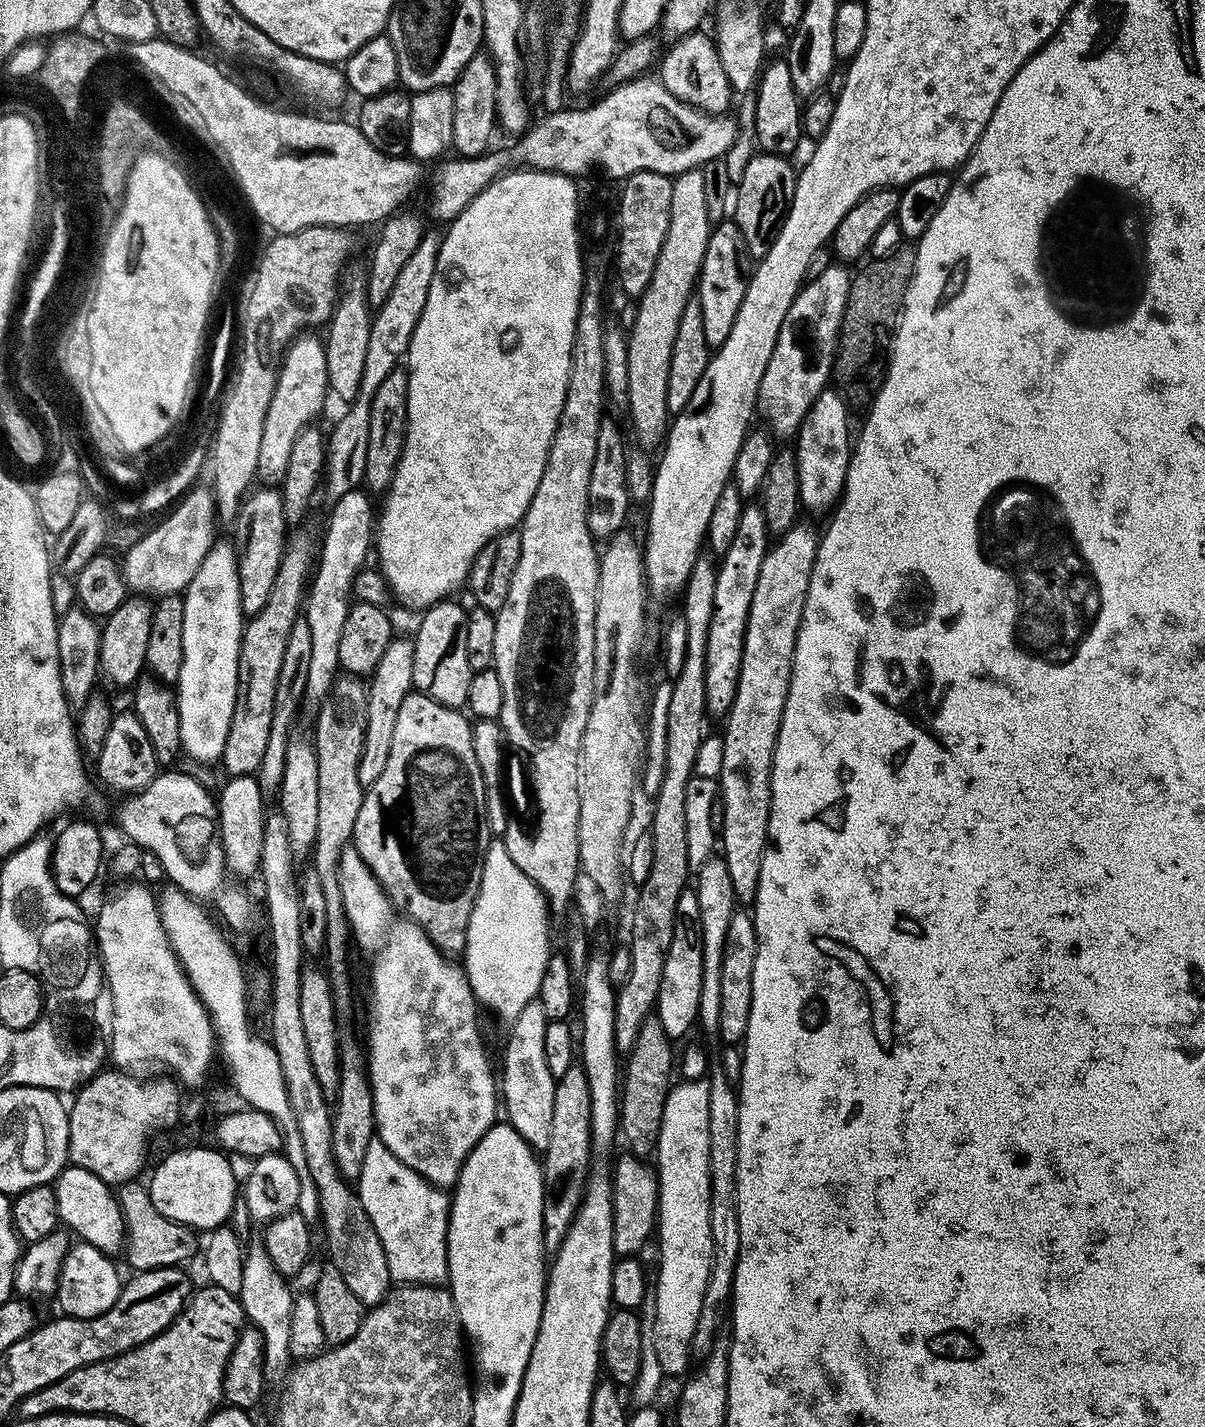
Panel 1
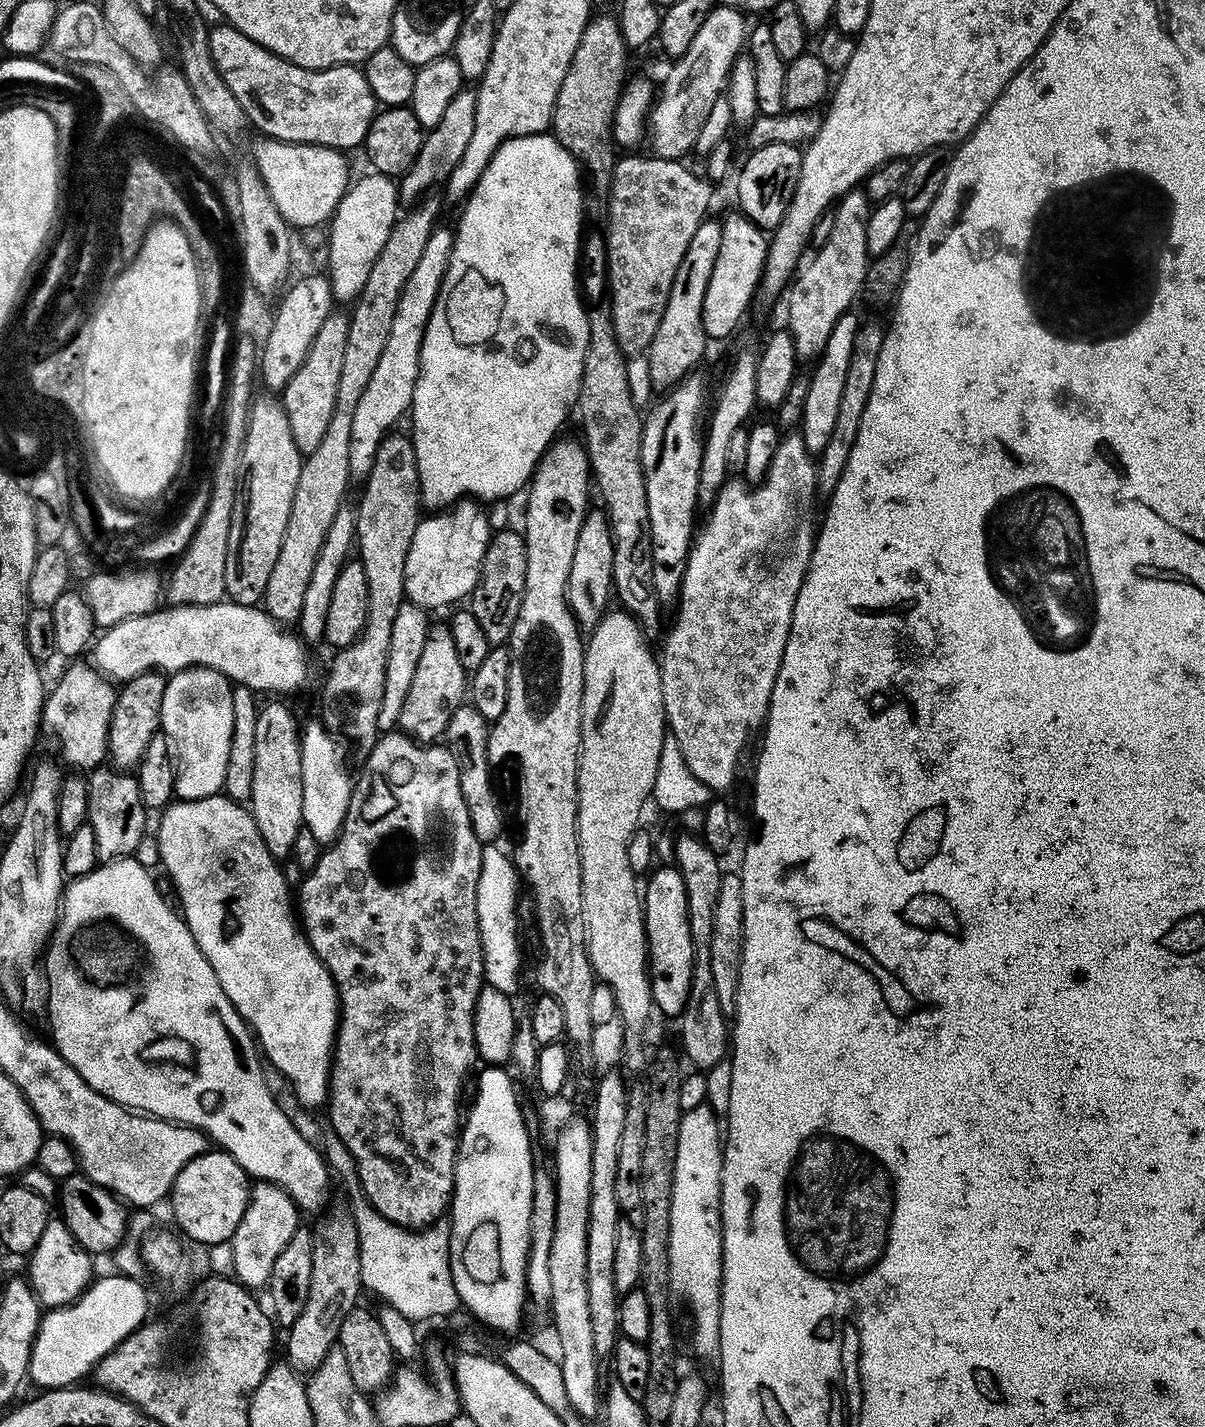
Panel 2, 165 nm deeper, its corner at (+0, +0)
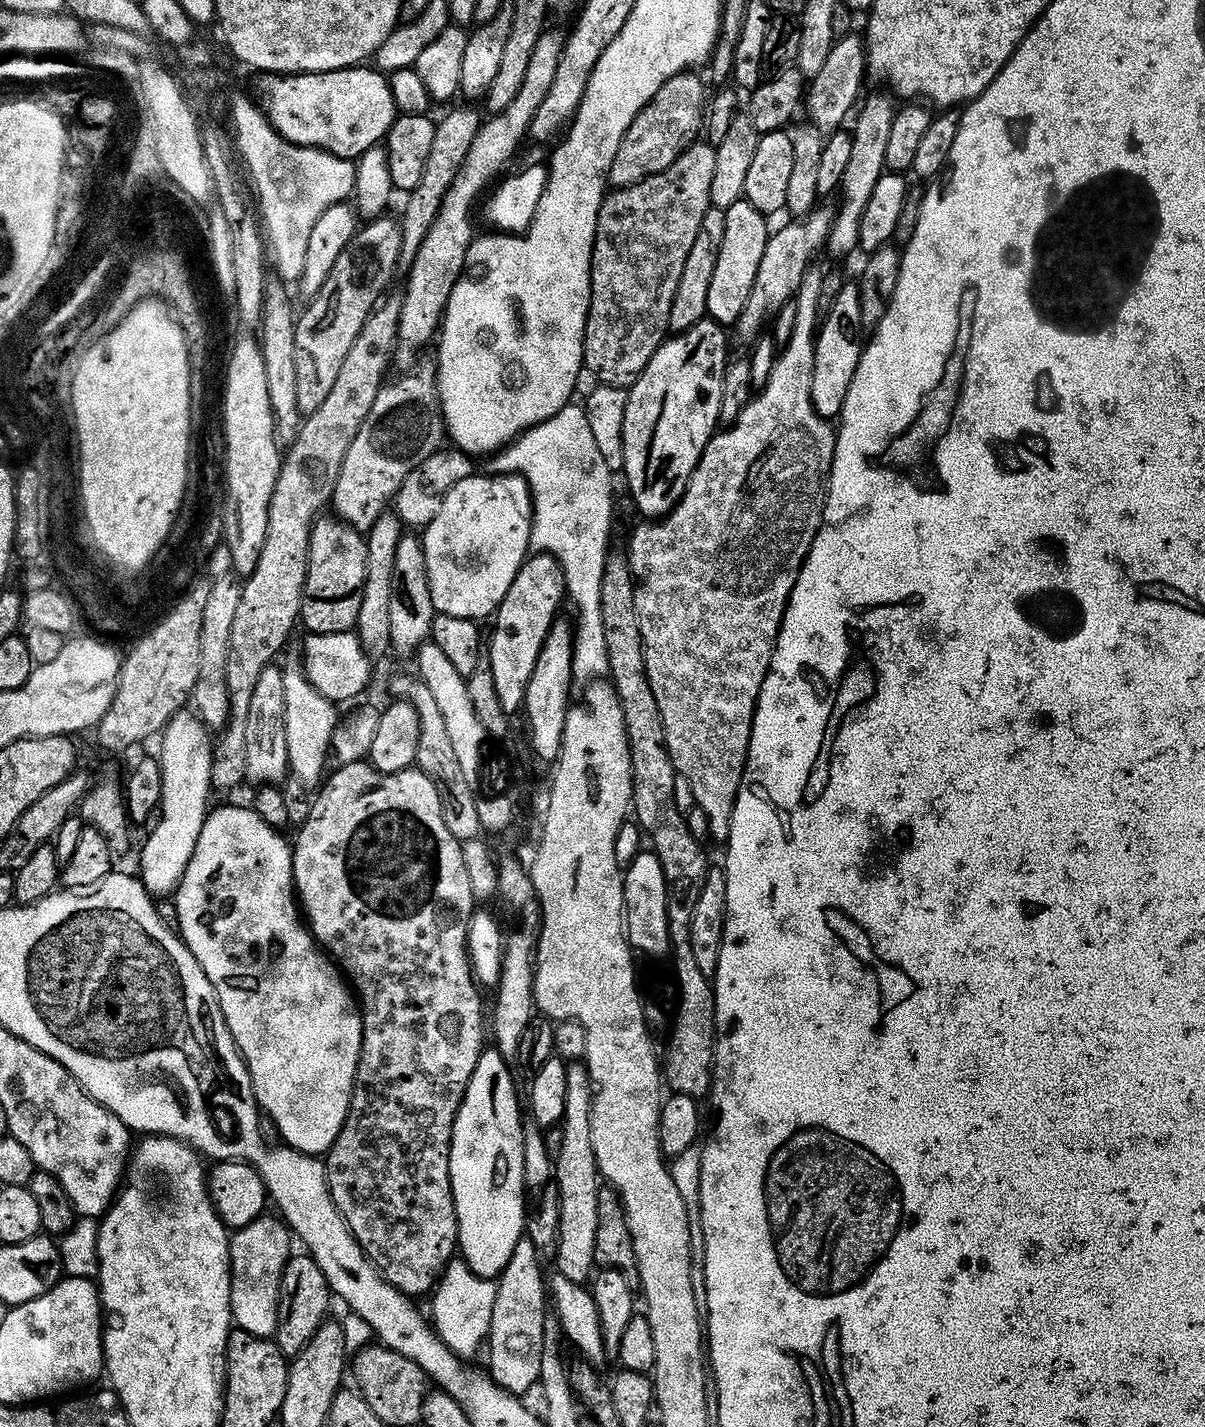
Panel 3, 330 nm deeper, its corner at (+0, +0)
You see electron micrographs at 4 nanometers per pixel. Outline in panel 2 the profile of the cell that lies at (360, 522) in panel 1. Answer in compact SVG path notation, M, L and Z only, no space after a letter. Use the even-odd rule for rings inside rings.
M438 226L432 231L430 242L426 242L426 250L422 250L418 267L406 281L402 298L398 298L398 310L394 313L394 323L382 359L374 369L370 382L366 382L366 390L362 393L362 399L354 413L350 429L350 470L353 477L367 477L368 471L374 466L374 454L378 454L378 446L384 441L384 437L399 425L396 423L399 422L400 416L409 415L420 373L422 338L426 334L426 326L430 322L430 314L434 310L436 300L440 297L440 287L448 269L453 239L454 232L451 227Z

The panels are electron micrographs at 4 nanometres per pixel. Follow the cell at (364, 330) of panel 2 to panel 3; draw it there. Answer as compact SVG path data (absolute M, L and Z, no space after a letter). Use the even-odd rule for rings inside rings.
M476 106L464 107L468 108L452 108L441 120L437 119L435 121L434 143L430 146L429 157L426 158L426 170L422 170L422 179L419 180L418 186L414 186L414 190L403 197L404 213L399 213L398 216L400 233L402 234L402 250L398 254L397 269L407 270L412 267L414 258L418 254L418 246L422 246L422 238L426 238L426 234L430 230L430 226L442 206L442 198L446 198L446 190L450 190L462 162L466 162L466 154L470 154L470 145L474 143L474 134L478 134L482 123L482 115L480 116L481 109L479 107L477 107L478 109L476 109Z

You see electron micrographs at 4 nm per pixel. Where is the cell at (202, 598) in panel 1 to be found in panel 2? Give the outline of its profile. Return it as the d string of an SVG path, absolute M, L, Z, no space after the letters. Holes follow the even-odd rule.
M183 668L167 677L166 694L162 694L160 726L163 735L172 742L176 765L175 795L181 800L201 800L215 796L223 789L226 778L226 758L230 758L230 742L234 734L233 683L213 668Z

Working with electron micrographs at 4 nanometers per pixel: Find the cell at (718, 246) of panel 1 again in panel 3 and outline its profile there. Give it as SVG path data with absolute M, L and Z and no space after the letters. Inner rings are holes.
M741 199L734 206L724 209L726 231L722 234L722 250L718 250L718 262L714 262L714 274L710 277L710 291L706 293L706 313L711 319L725 326L735 325L742 314L742 306L746 306L746 298L750 298L750 290L754 287L754 277L758 275L758 262L762 262L762 250L766 250L766 242L770 235L770 227L765 213L760 212L750 202Z

